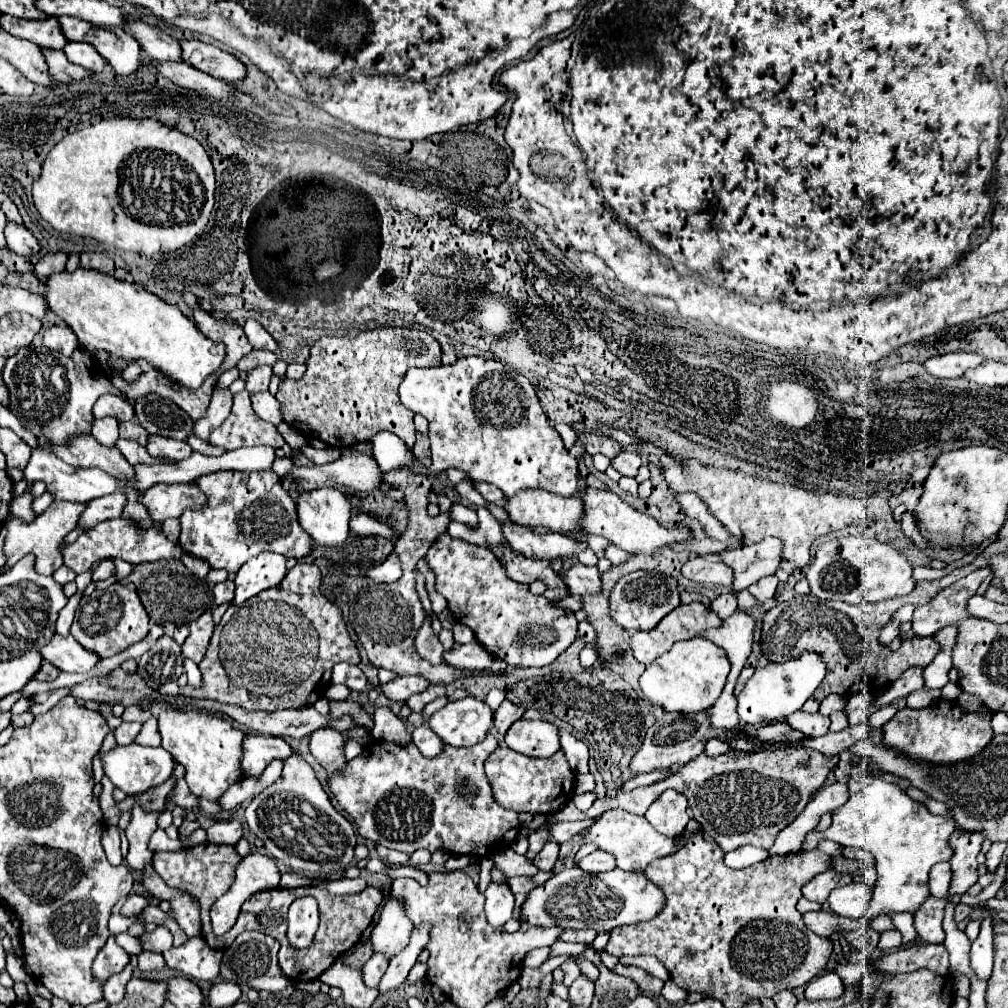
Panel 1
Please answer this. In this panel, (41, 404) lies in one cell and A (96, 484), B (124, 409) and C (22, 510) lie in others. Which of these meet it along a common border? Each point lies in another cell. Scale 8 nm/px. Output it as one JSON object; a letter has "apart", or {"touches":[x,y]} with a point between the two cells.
{"A":{"touches":[44,450]},"B":{"touches":[96,402]},"C":"apart"}

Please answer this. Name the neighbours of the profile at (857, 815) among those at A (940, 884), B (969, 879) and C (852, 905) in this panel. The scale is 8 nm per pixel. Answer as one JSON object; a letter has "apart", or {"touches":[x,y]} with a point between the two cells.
{"A":{"touches":[929,873]},"B":{"touches":[948,846]},"C":{"touches":[869,903]}}

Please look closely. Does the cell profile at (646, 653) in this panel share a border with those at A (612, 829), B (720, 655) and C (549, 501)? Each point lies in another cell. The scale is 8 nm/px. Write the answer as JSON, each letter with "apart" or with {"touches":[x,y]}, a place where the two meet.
{"A":"apart","B":{"touches":[672,646]},"C":"apart"}

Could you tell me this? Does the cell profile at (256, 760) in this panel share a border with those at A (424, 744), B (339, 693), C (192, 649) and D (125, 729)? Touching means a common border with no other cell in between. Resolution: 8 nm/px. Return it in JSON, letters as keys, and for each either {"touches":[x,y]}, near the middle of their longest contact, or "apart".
{"A":"apart","B":"apart","C":"apart","D":"apart"}

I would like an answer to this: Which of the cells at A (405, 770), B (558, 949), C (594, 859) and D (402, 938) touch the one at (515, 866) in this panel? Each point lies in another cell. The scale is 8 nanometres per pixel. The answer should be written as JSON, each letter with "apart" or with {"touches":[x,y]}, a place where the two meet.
{"A":{"touches":[501,850]},"B":"apart","C":"apart","D":"apart"}

